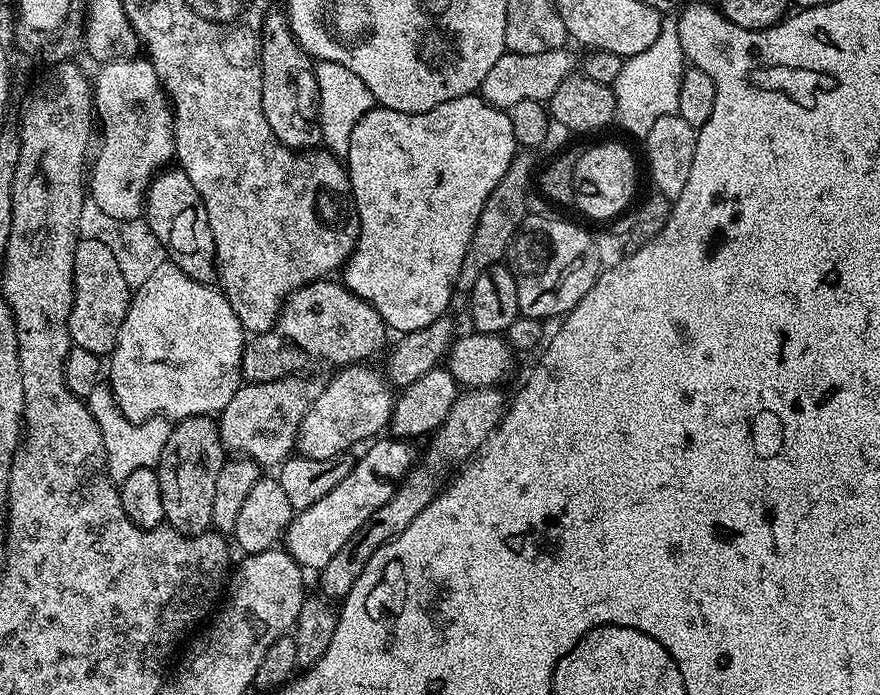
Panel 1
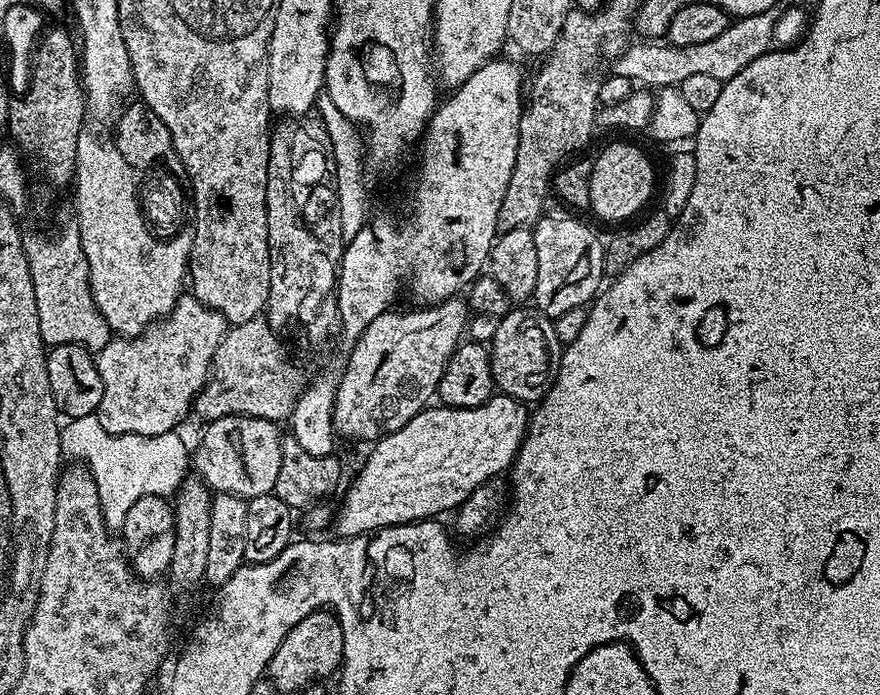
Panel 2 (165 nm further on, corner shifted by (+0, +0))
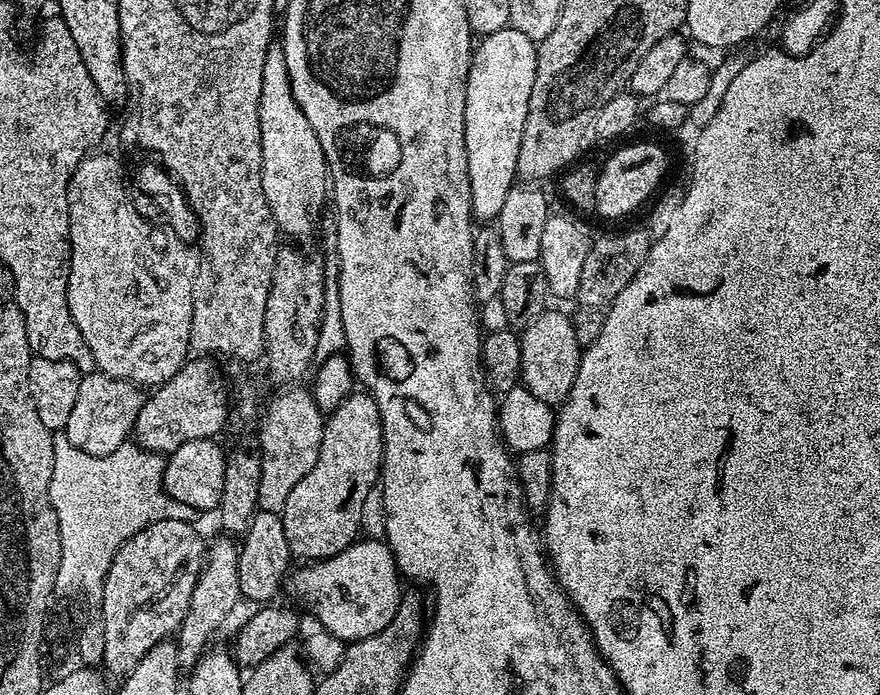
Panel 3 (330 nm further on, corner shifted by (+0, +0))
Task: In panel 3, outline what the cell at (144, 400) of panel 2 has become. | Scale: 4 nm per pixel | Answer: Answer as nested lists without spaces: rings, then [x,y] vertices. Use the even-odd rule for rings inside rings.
[[[99,370],[81,375],[78,386],[78,399],[74,401],[74,410],[70,422],[66,422],[63,431],[78,450],[95,456],[105,456],[121,448],[133,435],[138,410],[142,410],[145,393],[128,380],[119,380]]]

